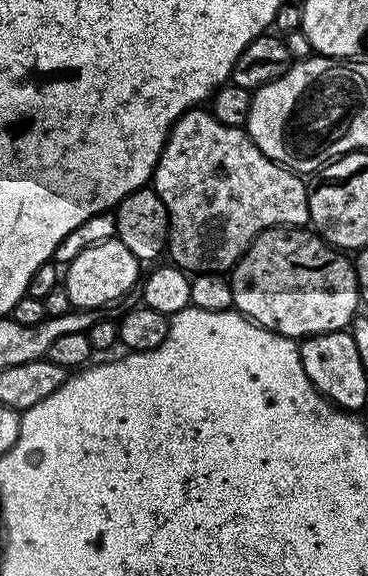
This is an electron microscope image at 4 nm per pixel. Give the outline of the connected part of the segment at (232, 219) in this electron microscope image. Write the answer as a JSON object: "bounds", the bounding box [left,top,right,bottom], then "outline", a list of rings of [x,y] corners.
{"bounds":[150,108,308,274],"outline":[[[204,108],[187,110],[172,126],[168,142],[150,179],[168,213],[167,253],[185,272],[218,274],[231,271],[248,251],[248,245],[262,232],[277,228],[304,228],[308,221],[308,186],[305,179],[287,166],[271,162],[252,143],[247,129],[219,122]]]}

